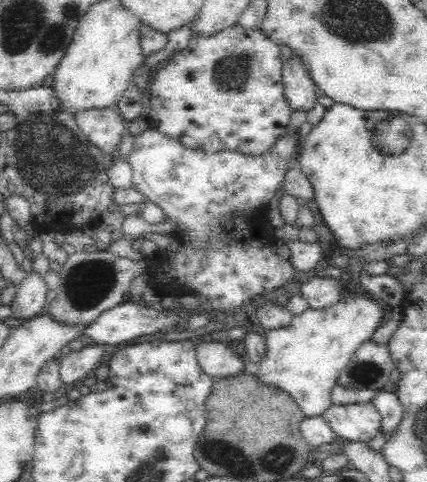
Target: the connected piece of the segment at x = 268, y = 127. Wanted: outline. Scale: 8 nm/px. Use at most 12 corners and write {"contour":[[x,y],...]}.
{"contour":[[236,22],[131,84],[150,127],[263,155],[292,114],[279,46]]}

